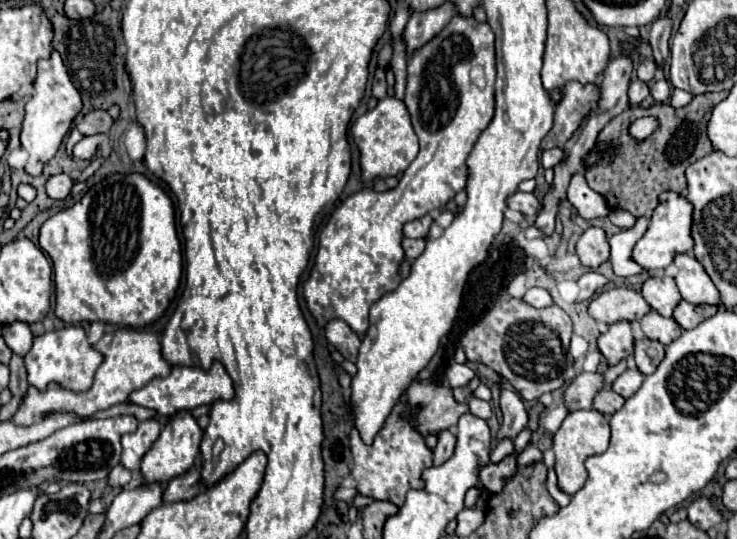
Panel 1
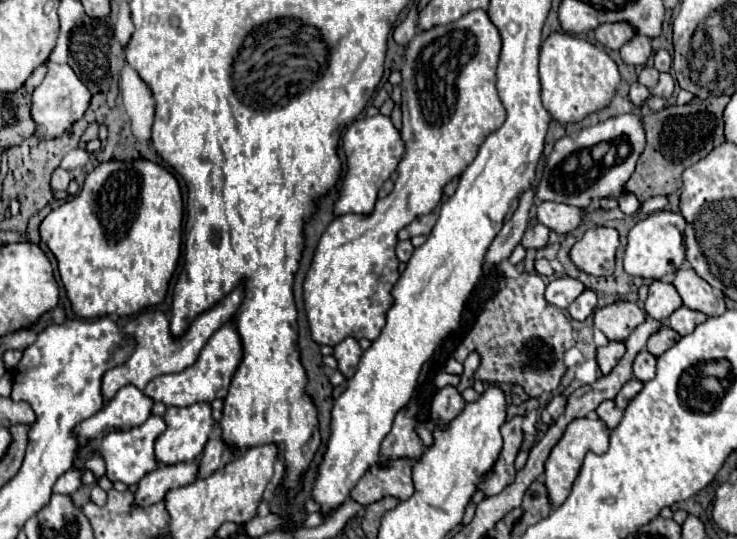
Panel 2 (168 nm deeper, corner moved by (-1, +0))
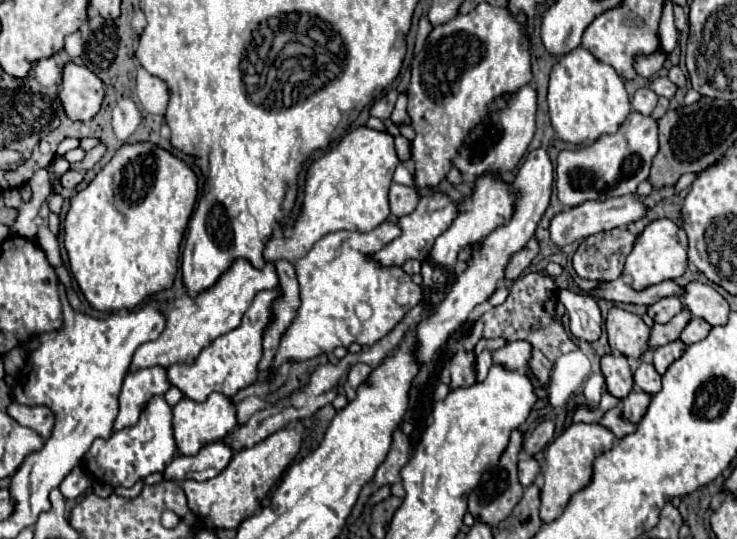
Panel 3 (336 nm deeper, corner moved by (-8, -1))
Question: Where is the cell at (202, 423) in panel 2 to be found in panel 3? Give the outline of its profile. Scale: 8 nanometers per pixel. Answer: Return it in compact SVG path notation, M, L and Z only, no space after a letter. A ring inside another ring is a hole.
M212 393L208 395L206 401L196 403L188 397L182 397L174 407L172 407L172 429L174 429L174 439L178 445L178 451L182 455L196 455L200 451L202 445L212 443L212 441L220 441L224 439L228 433L234 431L234 427L238 425L236 421L236 409L230 397L222 395L222 393Z

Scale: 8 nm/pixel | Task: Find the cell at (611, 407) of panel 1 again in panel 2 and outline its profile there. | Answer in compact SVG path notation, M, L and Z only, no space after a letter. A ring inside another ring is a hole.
M603 400L597 406L597 414L609 428L615 428L621 422L621 418L623 418L623 410L617 408L617 404L613 400Z

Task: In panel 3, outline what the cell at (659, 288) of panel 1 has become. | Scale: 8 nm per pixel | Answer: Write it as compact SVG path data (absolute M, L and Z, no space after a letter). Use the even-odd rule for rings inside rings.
M666 297L658 303L648 307L648 315L654 319L654 323L668 323L676 313L680 313L682 303L678 297Z

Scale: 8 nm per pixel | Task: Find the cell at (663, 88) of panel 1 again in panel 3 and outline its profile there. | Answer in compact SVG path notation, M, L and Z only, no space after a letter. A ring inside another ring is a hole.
M632 111L624 125L614 135L604 135L594 145L578 151L562 151L556 167L556 189L562 205L576 207L584 201L604 201L610 197L634 193L638 183L648 179L652 159L658 151L658 123L650 115ZM626 159L636 161L636 171L622 177L622 165Z

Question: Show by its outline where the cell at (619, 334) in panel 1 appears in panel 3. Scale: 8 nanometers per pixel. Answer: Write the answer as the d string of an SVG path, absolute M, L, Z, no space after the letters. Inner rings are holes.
M612 353L612 355L602 357L602 375L606 379L608 393L614 395L616 399L628 397L628 393L634 389L628 359L620 357L620 353Z

